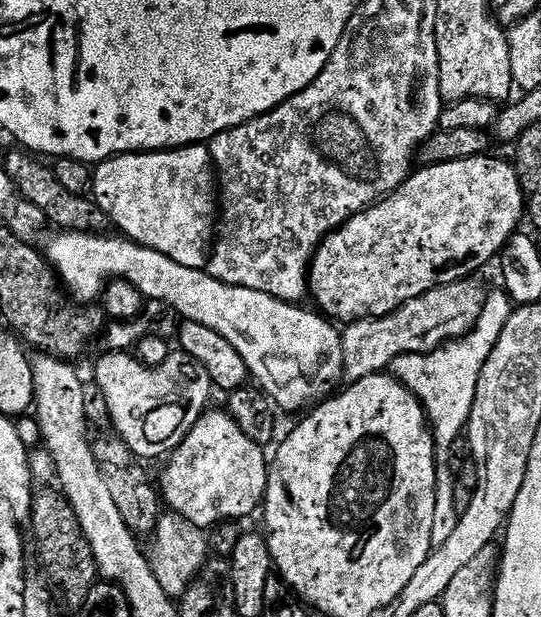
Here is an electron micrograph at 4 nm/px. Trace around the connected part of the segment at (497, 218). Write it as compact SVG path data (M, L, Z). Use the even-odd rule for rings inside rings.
M481 155L473 156L467 160L437 164L431 168L419 167L396 191L382 197L377 204L371 204L364 211L357 212L341 228L334 229L318 245L308 265L308 292L311 297L314 295L315 302L319 304L317 307L334 322L339 322L338 320L342 320L341 322L378 320L381 316L386 316L387 313L396 311L404 302L408 302L412 298L420 298L420 294L437 288L439 284L454 284L458 280L465 280L468 274L477 273L474 272L477 268L484 267L486 260L482 255L485 254L486 248L492 247L493 244L499 243L498 245L501 245L509 240L511 236L519 231L518 223L524 220L524 197L522 195L522 187L518 182L517 167L513 163L505 164L502 160L486 161L486 159L485 155Z

